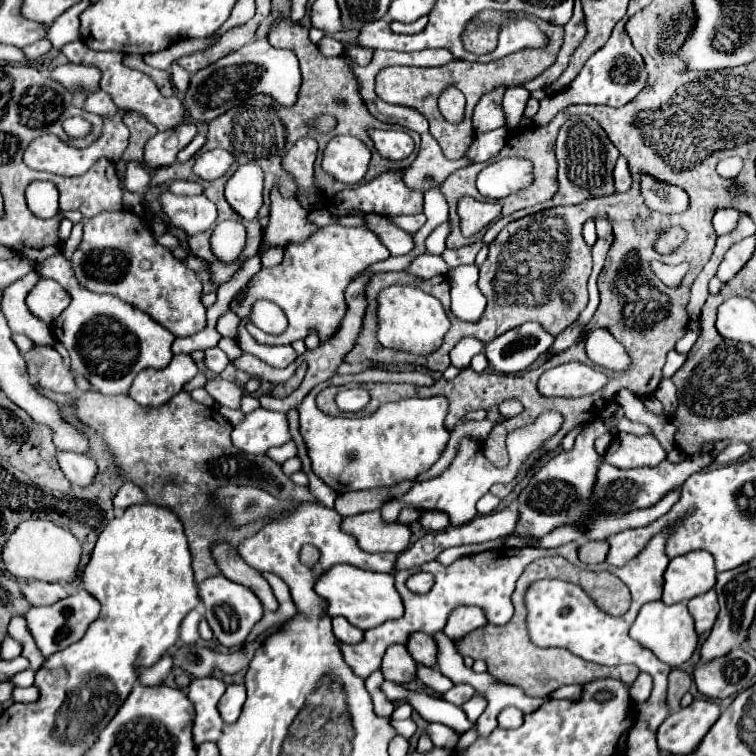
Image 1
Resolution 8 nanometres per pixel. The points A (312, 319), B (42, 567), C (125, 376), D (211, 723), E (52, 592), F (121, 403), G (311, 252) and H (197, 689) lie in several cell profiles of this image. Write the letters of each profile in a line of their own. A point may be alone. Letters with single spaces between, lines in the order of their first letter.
A G
B
C
D H
E
F

